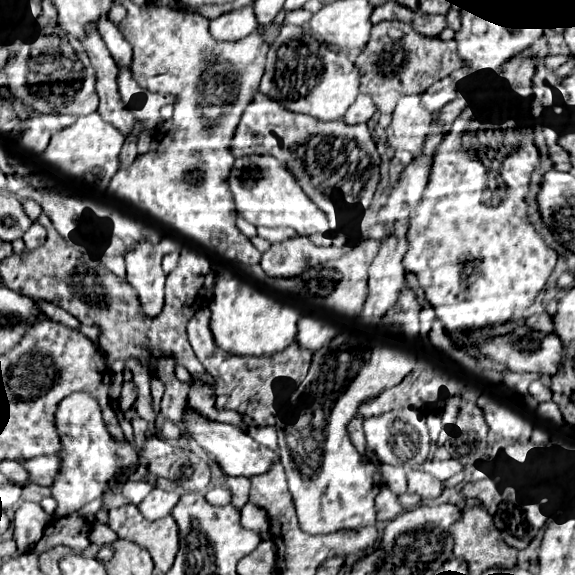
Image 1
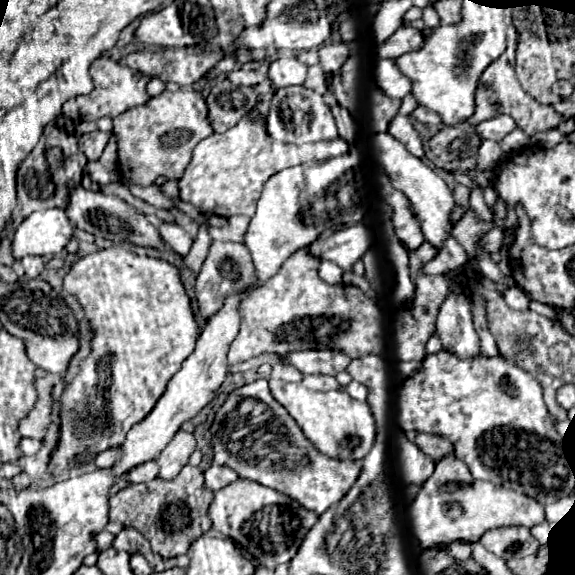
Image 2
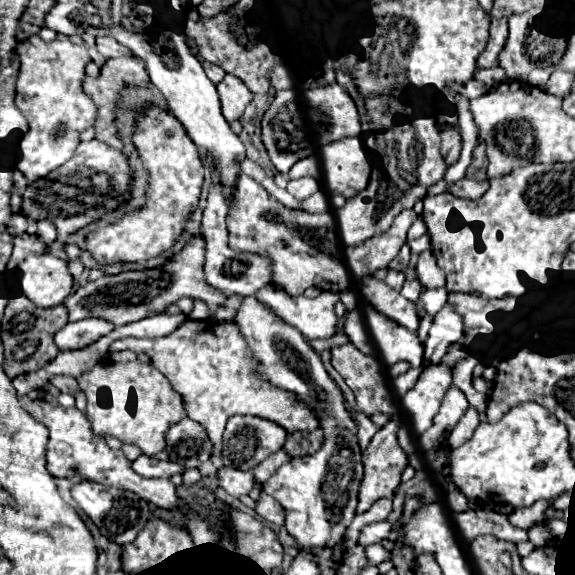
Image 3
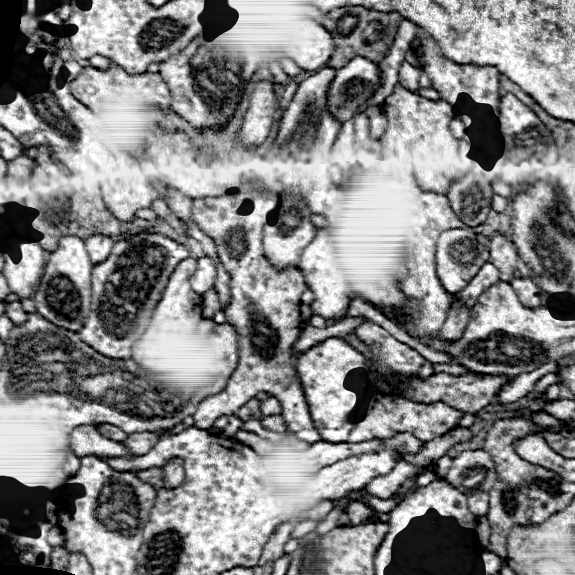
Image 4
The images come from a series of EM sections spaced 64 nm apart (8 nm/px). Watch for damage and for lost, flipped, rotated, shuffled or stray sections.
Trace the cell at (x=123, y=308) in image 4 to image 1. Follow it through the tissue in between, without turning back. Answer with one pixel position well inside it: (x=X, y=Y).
(x=339, y=168)

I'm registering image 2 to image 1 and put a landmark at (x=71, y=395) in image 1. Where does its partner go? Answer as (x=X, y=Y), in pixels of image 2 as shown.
(x=559, y=245)

